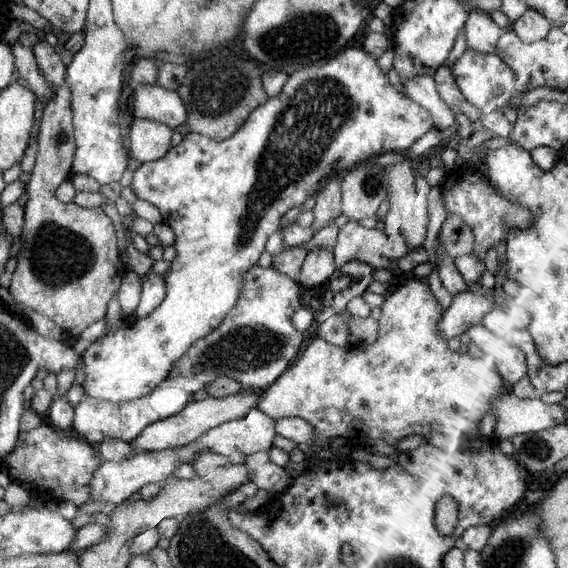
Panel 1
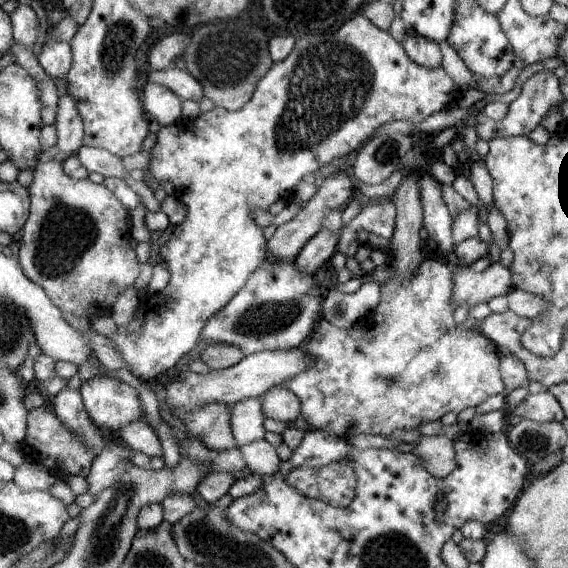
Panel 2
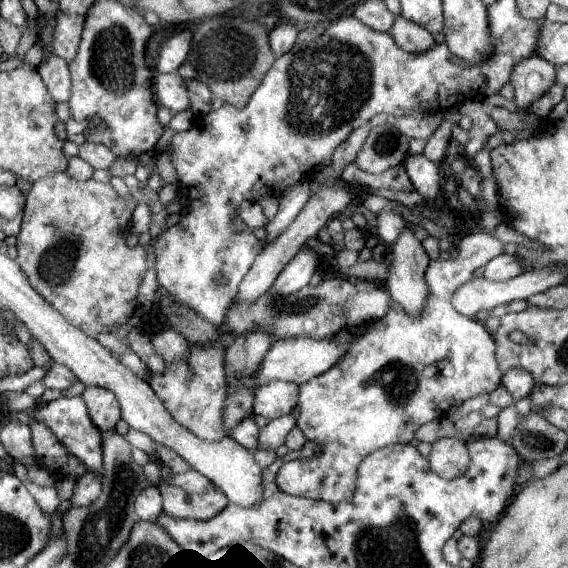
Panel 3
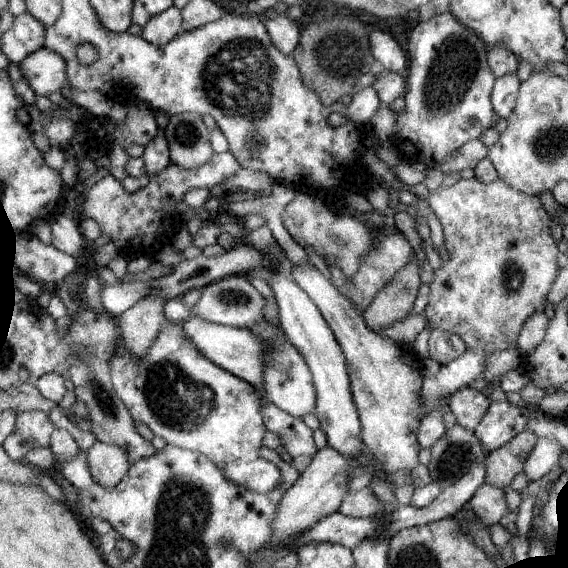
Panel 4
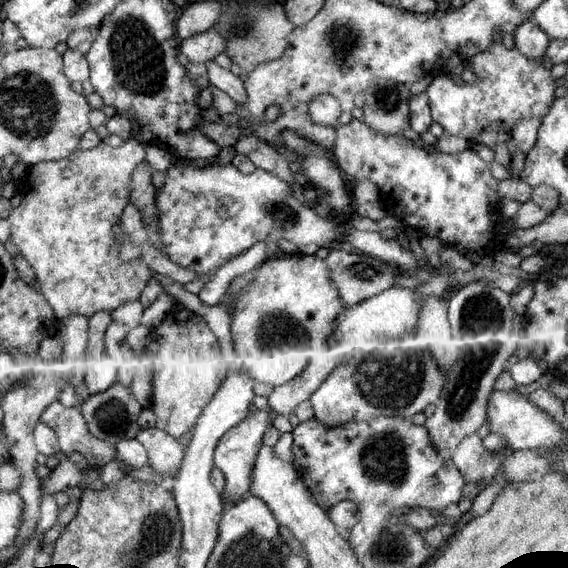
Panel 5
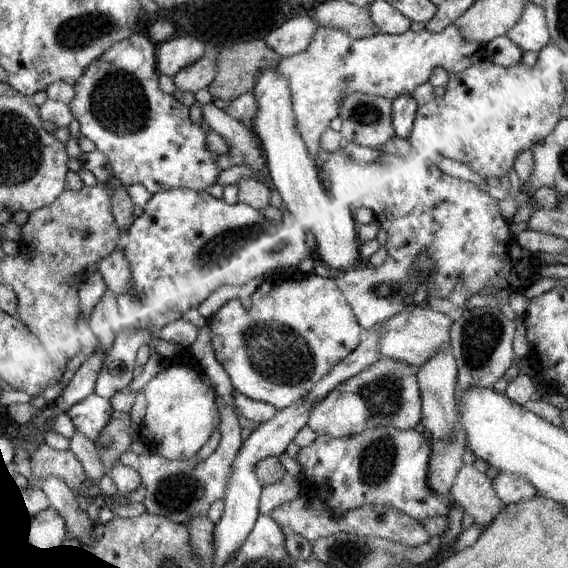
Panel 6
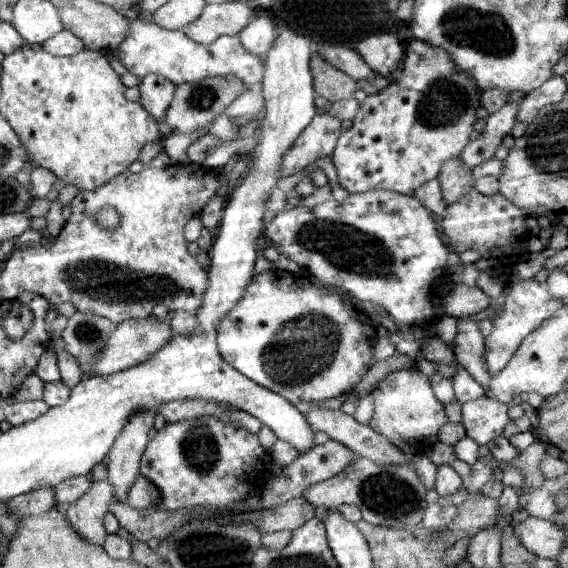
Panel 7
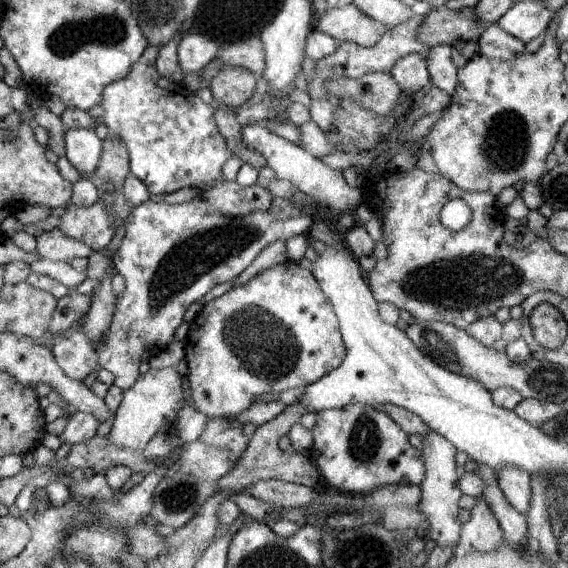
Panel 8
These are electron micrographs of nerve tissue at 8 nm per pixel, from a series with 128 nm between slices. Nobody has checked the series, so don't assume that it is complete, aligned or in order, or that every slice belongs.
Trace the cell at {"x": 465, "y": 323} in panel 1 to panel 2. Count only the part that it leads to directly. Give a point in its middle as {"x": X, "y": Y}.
{"x": 473, "y": 289}

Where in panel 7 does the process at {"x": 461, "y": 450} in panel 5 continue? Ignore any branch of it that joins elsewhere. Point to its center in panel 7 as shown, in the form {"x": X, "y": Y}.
{"x": 85, "y": 515}

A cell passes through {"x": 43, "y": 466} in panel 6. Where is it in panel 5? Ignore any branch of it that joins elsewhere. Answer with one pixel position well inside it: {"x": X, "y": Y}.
{"x": 72, "y": 432}

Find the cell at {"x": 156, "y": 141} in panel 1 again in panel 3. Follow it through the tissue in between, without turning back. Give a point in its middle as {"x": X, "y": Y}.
{"x": 171, "y": 93}

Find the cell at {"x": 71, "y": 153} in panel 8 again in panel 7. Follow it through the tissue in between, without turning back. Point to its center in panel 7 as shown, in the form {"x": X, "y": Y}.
{"x": 497, "y": 126}

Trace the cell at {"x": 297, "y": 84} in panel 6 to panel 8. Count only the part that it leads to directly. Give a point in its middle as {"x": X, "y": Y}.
{"x": 351, "y": 61}

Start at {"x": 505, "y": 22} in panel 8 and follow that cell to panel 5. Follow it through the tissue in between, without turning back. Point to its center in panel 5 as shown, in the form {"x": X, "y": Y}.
{"x": 553, "y": 17}

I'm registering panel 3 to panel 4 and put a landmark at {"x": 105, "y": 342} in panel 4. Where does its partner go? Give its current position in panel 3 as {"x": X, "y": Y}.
{"x": 462, "y": 342}

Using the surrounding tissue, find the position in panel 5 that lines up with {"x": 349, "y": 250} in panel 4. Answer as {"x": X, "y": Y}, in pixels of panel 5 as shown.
{"x": 225, "y": 219}

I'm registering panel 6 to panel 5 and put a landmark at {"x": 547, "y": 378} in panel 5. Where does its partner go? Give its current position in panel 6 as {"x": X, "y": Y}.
{"x": 543, "y": 393}

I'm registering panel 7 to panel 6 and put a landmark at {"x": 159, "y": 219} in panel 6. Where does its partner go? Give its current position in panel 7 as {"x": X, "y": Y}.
{"x": 403, "y": 216}

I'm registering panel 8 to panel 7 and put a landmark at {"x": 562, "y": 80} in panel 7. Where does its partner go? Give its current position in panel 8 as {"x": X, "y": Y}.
{"x": 5, "y": 80}

